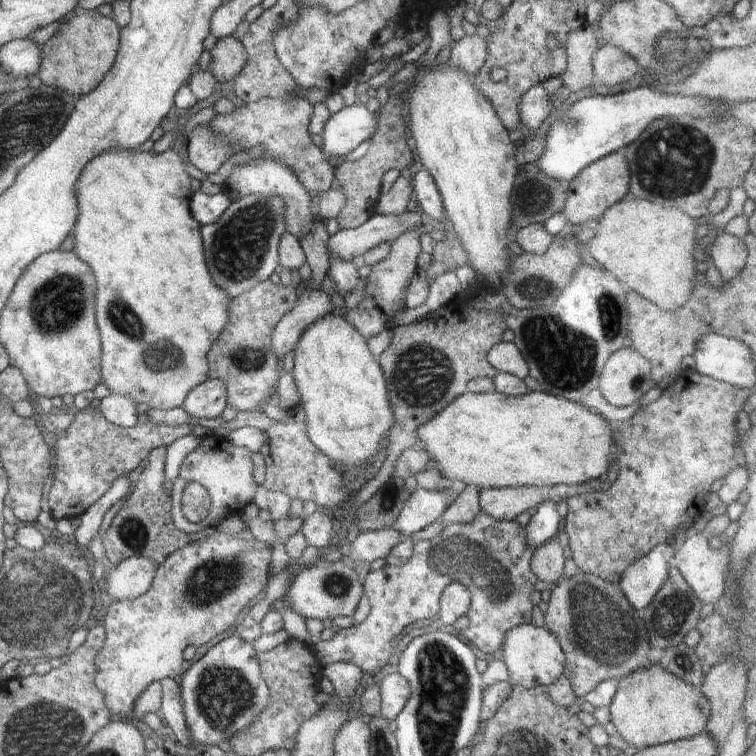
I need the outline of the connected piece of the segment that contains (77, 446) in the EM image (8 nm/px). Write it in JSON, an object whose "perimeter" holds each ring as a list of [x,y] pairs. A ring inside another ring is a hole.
{"perimeter":[[[97,404],[84,410],[72,409],[73,412],[74,422],[62,432],[62,436],[53,438],[58,453],[57,469],[48,492],[48,502],[50,514],[56,521],[84,514],[106,494],[118,476],[129,476],[132,470],[143,464],[151,450],[159,446],[169,447],[178,438],[191,433],[187,423],[169,427],[147,421],[132,427],[118,426],[108,422]]]}

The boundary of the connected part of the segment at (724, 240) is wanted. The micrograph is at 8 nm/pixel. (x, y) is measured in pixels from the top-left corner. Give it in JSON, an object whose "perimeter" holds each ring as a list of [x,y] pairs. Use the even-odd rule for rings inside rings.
{"perimeter":[[[724,232],[718,234],[713,245],[706,248],[712,264],[717,267],[723,282],[730,282],[730,280],[738,278],[738,274],[746,266],[748,256],[748,249],[743,239]]]}

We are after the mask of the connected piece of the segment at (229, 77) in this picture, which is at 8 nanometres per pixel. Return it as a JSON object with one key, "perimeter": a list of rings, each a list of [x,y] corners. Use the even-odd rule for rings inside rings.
{"perimeter":[[[235,35],[218,38],[210,54],[209,70],[218,84],[232,81],[246,64],[246,49]]]}

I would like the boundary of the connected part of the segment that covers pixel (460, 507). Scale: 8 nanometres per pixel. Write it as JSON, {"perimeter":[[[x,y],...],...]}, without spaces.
{"perimeter":[[[472,485],[466,488],[455,497],[452,504],[448,506],[446,512],[441,516],[442,524],[470,524],[475,517],[482,512],[480,506],[479,489]]]}

